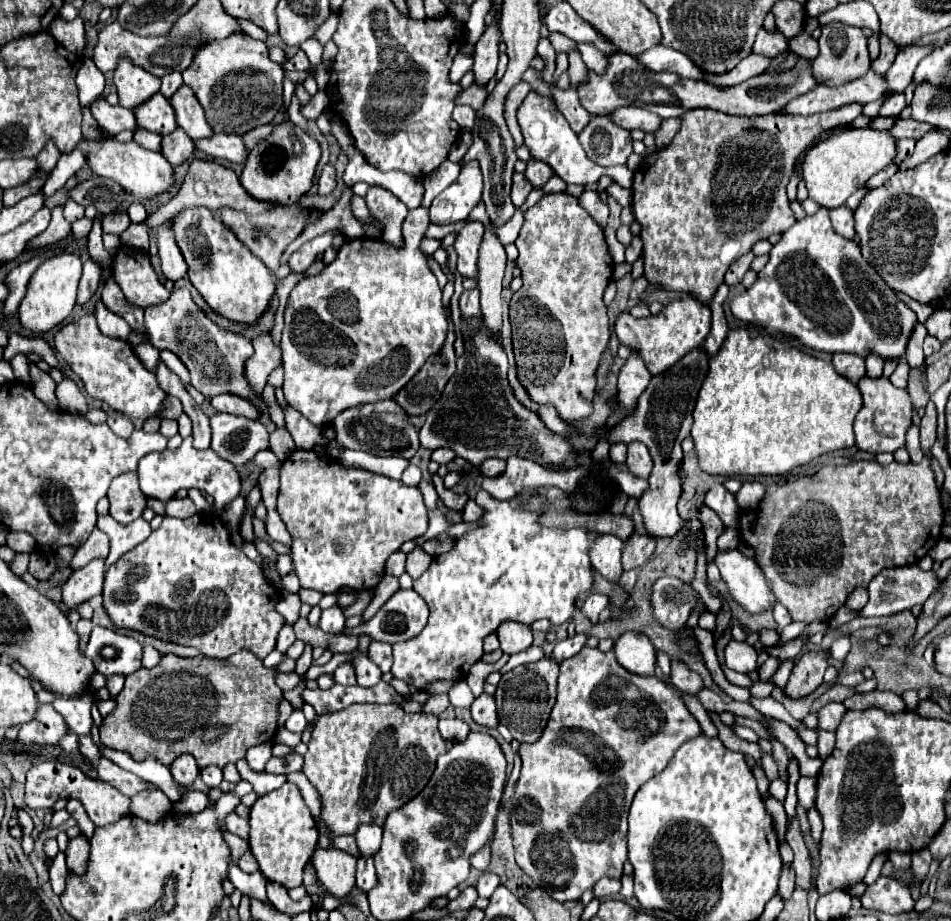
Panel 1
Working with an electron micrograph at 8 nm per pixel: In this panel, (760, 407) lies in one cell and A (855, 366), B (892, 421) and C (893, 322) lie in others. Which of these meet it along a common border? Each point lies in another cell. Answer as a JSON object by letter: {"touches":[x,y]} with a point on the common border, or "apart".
{"A":{"touches":[841,374]},"B":{"touches":[857,413]},"C":{"touches":[762,333]}}

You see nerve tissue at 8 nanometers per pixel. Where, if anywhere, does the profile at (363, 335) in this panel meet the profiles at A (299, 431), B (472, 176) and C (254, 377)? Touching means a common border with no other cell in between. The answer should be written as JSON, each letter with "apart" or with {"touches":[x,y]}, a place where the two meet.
{"A":{"touches":[305,417]},"B":{"touches":[429,216]},"C":{"touches":[280,355]}}

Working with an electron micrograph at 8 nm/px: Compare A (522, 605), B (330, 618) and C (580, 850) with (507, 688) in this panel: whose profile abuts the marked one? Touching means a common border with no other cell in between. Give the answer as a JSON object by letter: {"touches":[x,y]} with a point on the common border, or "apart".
{"A":"apart","B":"apart","C":{"touches":[550,709]}}

